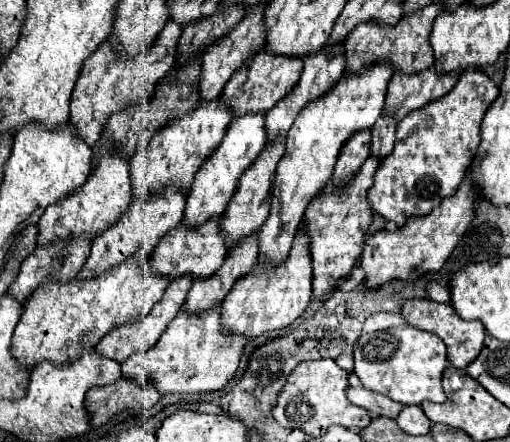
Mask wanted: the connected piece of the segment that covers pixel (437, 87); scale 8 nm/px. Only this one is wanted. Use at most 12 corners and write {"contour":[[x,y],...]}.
{"contour":[[393,74],[385,112],[403,120],[447,94],[457,74]]}

